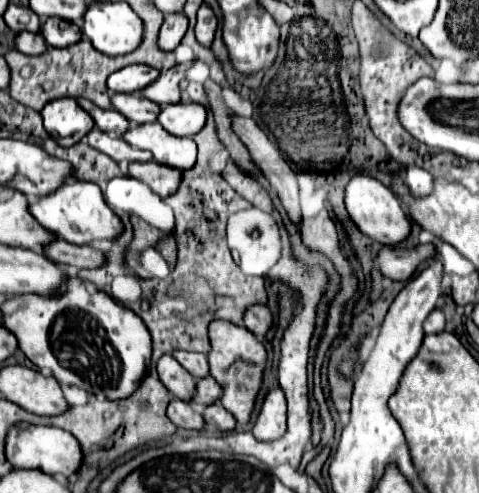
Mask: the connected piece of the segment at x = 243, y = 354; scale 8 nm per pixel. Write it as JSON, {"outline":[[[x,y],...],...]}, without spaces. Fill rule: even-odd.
{"outline":[[[213,320],[209,324],[209,338],[211,338],[209,368],[211,368],[211,376],[223,386],[221,404],[235,416],[239,426],[247,426],[255,408],[261,382],[263,382],[267,350],[253,332],[249,332],[241,324],[233,324],[227,320]]]}

